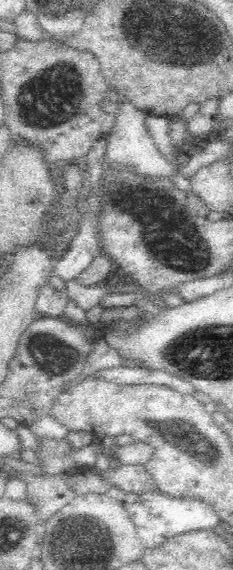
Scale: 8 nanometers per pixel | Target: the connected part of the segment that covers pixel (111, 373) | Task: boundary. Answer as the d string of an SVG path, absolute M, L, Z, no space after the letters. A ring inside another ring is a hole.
M111 367L111 369L97 369L91 373L95 381L109 381L117 385L161 385L169 387L183 395L193 395L195 387L179 377L173 377L165 371L147 371L139 367Z

